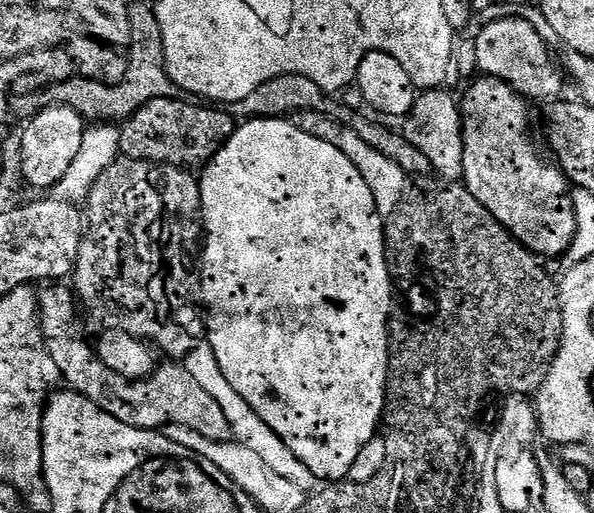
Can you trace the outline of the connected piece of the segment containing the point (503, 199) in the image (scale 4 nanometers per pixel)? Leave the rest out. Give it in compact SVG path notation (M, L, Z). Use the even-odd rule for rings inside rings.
M478 76L478 79L467 88L466 95L461 95L460 98L463 148L461 181L464 183L466 189L469 190L470 194L476 196L476 200L480 200L480 204L484 204L486 211L489 212L489 214L493 216L494 219L497 220L520 245L526 247L526 249L535 256L541 256L543 259L545 259L544 257L554 258L557 254L562 256L567 253L577 228L577 222L574 216L574 207L571 205L571 195L568 193L568 190L566 192L566 186L568 187L566 176L558 169L557 165L550 163L549 166L549 164L546 163L536 151L534 151L534 146L530 143L530 138L527 135L530 130L528 126L530 110L526 106L529 106L527 99L523 98L521 94L517 94L508 84L504 84L495 78Z

